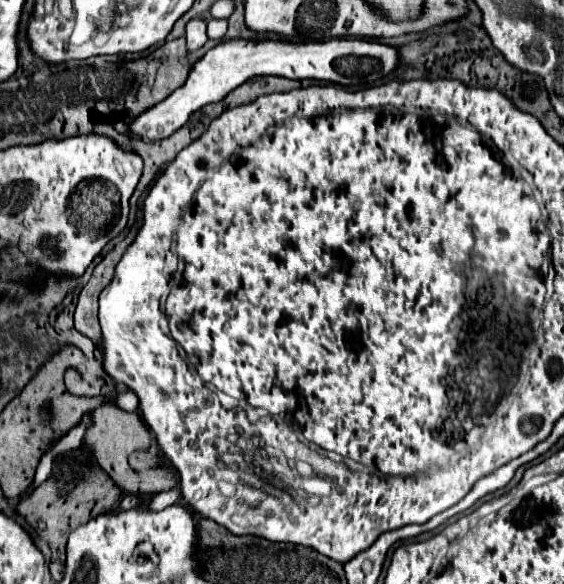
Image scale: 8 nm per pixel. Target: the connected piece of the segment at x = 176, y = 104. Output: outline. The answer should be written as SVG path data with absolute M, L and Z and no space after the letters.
M232 38L222 40L210 48L190 70L184 86L174 90L166 100L154 108L142 112L128 124L130 138L142 140L164 140L182 128L190 114L206 104L222 100L230 90L238 88L256 76L282 76L290 80L328 80L342 86L370 86L374 80L388 76L398 66L398 52L392 46L368 40L332 38L328 42L294 44L288 40L244 40Z

